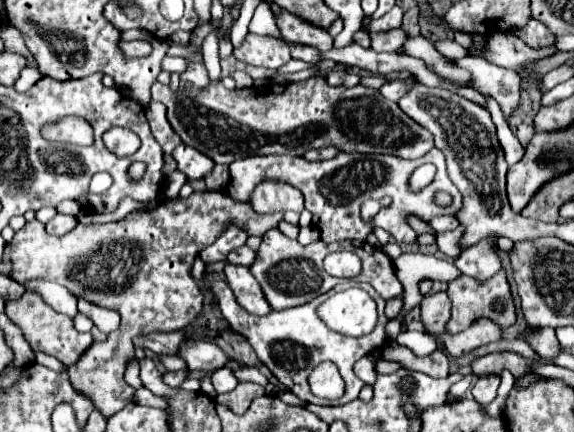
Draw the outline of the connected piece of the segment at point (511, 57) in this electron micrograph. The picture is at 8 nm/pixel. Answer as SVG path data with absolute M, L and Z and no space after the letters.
M497 31L497 33L489 35L489 45L487 45L483 57L500 67L521 69L523 65L527 65L527 62L540 61L557 52L558 49L555 45L535 50L523 45L515 35L509 37L509 33L505 33L505 31Z

